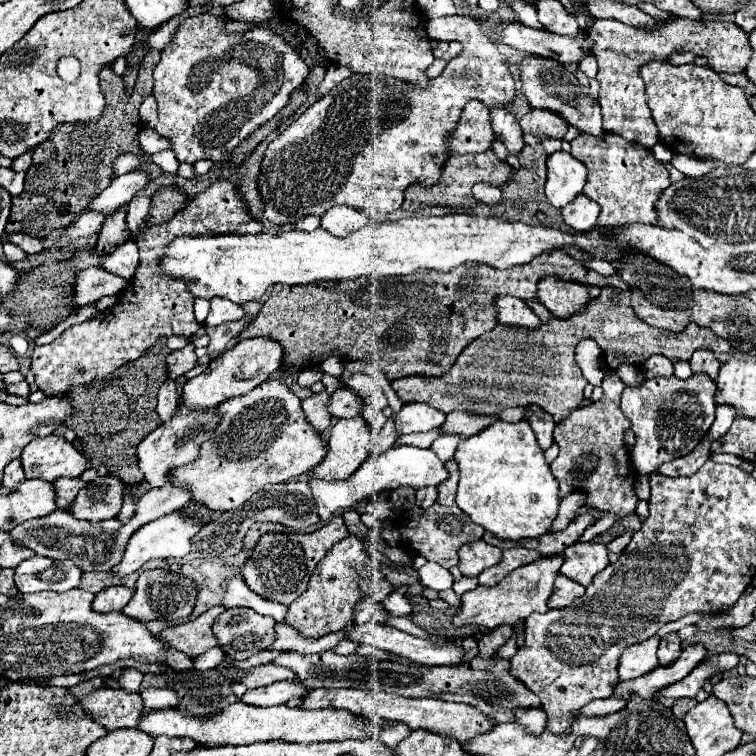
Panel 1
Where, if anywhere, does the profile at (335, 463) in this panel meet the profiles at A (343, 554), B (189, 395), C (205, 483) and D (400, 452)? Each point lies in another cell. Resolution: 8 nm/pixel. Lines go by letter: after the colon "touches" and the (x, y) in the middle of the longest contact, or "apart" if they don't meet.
A: apart
B: apart
C: touches (324, 457)
D: touches (341, 480)

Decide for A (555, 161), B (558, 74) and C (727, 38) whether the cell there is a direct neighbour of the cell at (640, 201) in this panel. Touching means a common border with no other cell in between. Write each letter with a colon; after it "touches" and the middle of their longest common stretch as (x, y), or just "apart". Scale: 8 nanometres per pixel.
A: touches (584, 165)
B: touches (592, 135)
C: touches (626, 140)

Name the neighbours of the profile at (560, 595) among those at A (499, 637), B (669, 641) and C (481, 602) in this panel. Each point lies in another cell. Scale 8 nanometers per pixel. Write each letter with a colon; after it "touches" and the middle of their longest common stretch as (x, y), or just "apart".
A: apart
B: apart
C: touches (552, 591)

